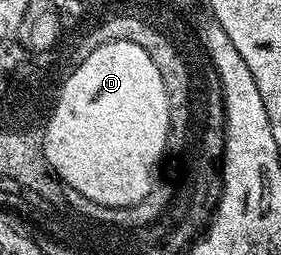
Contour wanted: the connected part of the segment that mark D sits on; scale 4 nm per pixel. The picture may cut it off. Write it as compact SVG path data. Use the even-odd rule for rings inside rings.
M109 42L101 44L95 52L91 52L85 57L83 63L73 71L63 86L60 87L58 98L53 103L46 120L46 130L44 132L44 156L50 163L50 169L57 172L59 178L65 180L68 187L75 187L77 192L84 194L89 200L92 198L135 198L135 190L146 190L149 188L147 177L151 173L156 173L157 163L164 155L164 131L170 126L169 100L167 99L161 75L154 67L153 60L148 52L137 44L131 42Z

